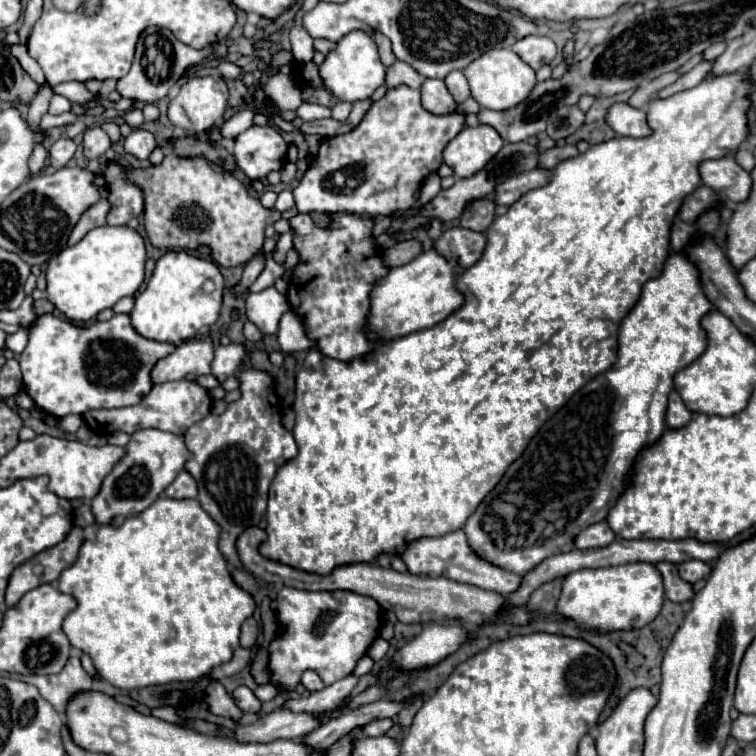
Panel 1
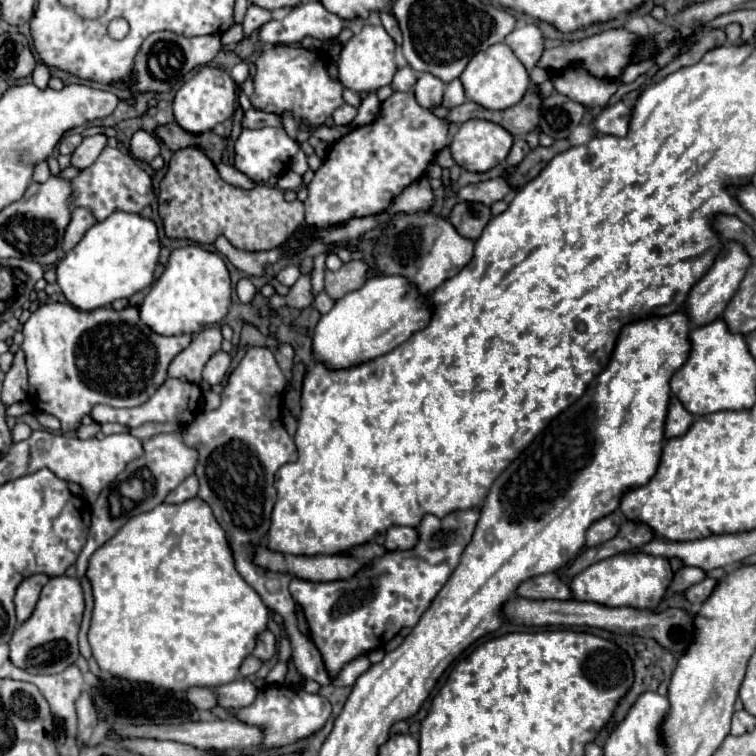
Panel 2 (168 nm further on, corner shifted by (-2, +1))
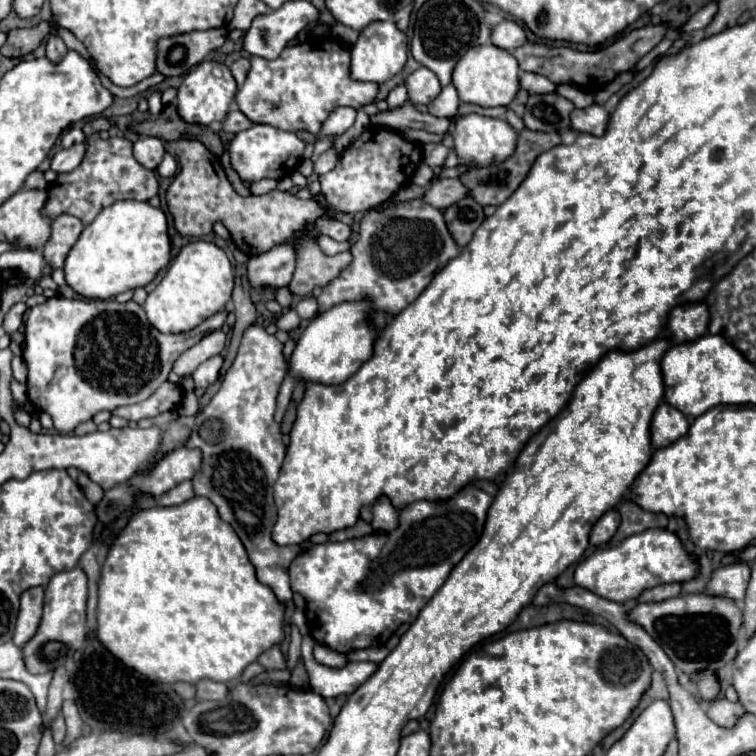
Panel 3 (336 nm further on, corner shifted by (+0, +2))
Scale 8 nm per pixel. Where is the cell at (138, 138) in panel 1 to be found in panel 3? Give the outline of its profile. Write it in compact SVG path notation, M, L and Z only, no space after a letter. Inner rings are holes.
M141 137L133 145L133 153L135 153L135 159L145 169L157 169L157 165L161 163L161 159L165 155L163 139L159 139L159 137Z

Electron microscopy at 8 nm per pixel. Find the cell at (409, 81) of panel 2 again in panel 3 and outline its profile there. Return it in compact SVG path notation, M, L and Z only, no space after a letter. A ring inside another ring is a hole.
M399 85L397 89L393 89L393 91L389 93L389 97L387 97L387 105L389 105L389 109L397 109L397 107L401 107L405 101L407 101L405 85Z

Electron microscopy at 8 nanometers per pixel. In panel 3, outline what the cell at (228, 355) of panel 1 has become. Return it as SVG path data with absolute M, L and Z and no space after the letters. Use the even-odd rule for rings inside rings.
M215 355L213 359L207 359L205 363L201 363L197 367L197 371L191 375L193 381L195 381L195 387L207 389L211 383L215 383L217 377L219 377L221 365L223 365L223 357L221 355Z

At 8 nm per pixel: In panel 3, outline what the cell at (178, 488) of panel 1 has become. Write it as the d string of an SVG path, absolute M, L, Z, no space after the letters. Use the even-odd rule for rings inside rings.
M183 481L177 487L173 487L171 491L167 491L165 495L159 497L159 505L169 507L169 505L181 505L185 501L189 501L193 497L193 485L191 481Z

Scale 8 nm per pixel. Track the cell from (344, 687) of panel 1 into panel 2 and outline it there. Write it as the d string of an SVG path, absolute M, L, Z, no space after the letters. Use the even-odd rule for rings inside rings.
M263 686L255 698L255 702L243 710L237 710L237 718L261 726L265 730L263 744L267 748L285 746L315 734L331 716L331 704L327 698L319 694L307 694L303 688L287 688L287 686Z

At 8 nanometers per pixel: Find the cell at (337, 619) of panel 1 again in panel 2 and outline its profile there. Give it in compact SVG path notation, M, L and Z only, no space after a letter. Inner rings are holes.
M479 508L467 510L467 512L453 512L445 518L425 516L419 524L419 542L415 548L401 552L395 550L393 554L385 554L383 558L373 560L363 572L357 572L351 580L337 580L337 582L307 582L293 578L289 584L293 600L303 608L309 624L309 636L313 644L319 648L327 674L331 682L339 676L339 672L357 656L369 654L375 648L383 648L401 628L415 626L423 612L431 606L437 592L445 586L449 576L459 564L461 552L471 540L471 534L475 530L475 520L479 520Z

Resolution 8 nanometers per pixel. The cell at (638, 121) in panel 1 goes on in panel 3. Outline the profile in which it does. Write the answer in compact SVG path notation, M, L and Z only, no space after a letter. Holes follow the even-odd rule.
M591 105L585 109L573 109L571 129L591 135L603 135L609 121L609 113L601 105Z

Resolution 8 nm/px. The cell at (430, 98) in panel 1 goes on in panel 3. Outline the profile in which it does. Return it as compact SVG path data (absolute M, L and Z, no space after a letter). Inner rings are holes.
M419 67L417 71L413 71L405 79L405 87L407 87L409 99L413 103L423 103L423 105L429 105L441 91L437 75L427 67Z

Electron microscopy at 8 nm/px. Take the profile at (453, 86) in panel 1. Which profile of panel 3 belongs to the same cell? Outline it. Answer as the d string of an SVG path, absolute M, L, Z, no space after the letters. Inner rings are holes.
M453 85L445 87L437 99L433 103L429 103L429 113L435 117L453 117L457 113L459 107L459 97L457 97L457 89Z

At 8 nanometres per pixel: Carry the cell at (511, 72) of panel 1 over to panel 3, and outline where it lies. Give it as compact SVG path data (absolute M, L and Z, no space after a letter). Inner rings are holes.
M491 43L469 49L453 69L453 85L459 99L481 107L507 107L519 91L519 67L517 59L505 49L493 47Z

